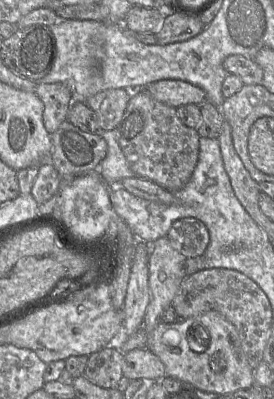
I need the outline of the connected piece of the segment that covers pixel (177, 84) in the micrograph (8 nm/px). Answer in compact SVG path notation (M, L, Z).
M166 79L144 88L155 100L173 108L182 105L201 105L206 101L204 90L187 81Z

